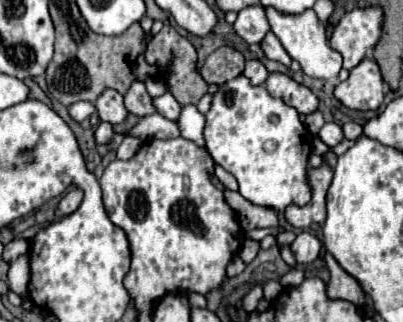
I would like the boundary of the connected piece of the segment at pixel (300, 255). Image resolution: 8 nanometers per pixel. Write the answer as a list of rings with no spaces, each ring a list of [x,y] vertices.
[[[299,232],[289,248],[291,248],[291,252],[299,264],[311,264],[319,256],[321,242],[317,236],[313,236],[309,232]]]

